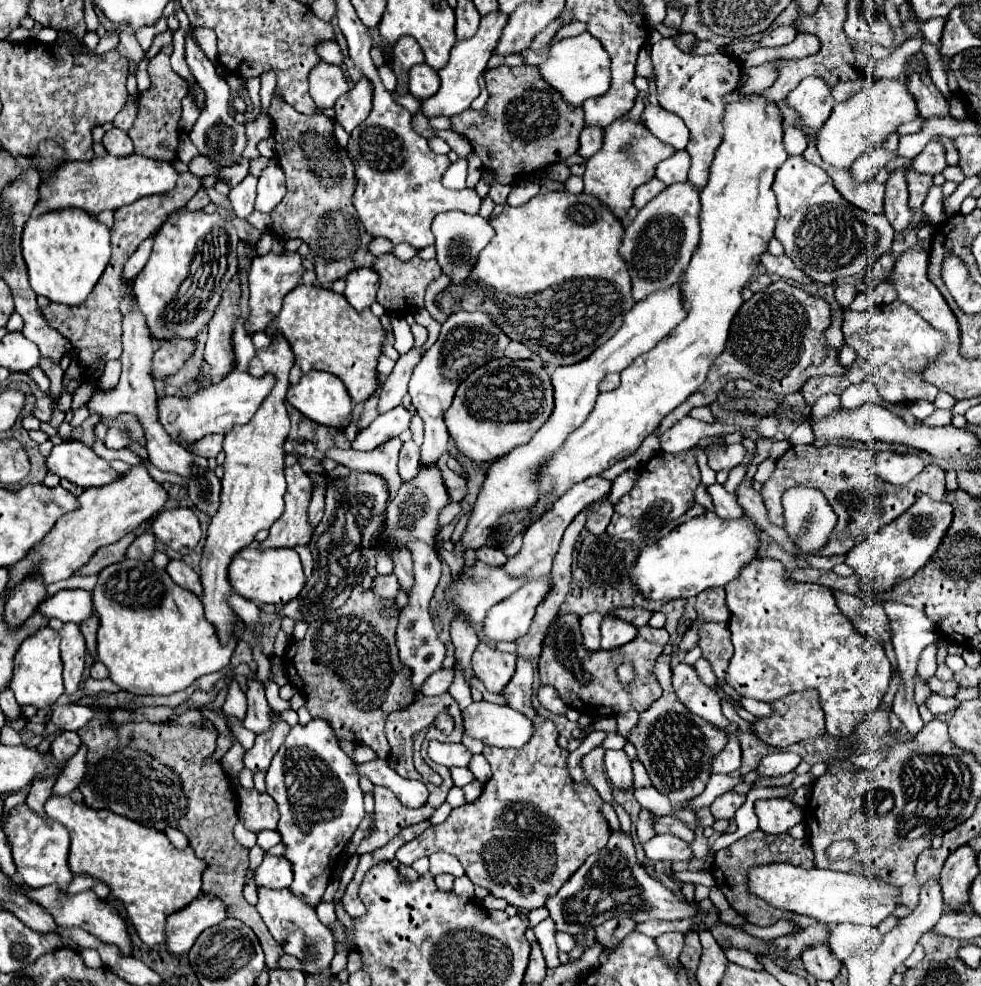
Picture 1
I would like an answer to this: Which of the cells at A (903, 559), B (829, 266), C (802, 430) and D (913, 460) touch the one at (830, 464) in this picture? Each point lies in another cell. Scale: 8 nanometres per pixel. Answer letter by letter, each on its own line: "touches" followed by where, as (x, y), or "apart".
A: touches (894, 519)
B: apart
C: touches (801, 444)
D: touches (888, 481)

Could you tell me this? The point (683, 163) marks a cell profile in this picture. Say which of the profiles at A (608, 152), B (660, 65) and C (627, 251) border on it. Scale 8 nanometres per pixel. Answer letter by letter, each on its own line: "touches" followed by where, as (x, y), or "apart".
A: touches (662, 161)
B: touches (690, 163)
C: touches (676, 183)

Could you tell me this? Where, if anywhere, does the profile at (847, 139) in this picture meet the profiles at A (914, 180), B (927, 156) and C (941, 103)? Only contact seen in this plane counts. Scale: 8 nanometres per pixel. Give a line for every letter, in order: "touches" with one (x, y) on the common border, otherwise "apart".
A: apart
B: apart
C: touches (911, 92)

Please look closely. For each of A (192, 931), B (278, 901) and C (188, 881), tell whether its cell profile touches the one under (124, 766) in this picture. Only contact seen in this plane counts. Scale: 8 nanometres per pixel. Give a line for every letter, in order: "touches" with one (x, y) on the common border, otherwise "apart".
A: touches (221, 901)
B: touches (268, 929)
C: touches (123, 815)

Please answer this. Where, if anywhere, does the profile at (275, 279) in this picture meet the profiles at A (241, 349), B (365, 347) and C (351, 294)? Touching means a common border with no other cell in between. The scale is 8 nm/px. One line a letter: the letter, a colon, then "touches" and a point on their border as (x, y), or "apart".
A: touches (246, 329)
B: touches (281, 306)
C: apart

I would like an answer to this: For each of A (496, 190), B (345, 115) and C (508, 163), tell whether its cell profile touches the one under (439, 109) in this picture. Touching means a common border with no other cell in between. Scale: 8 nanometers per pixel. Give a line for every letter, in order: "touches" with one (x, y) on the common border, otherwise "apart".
A: apart
B: apart
C: touches (461, 112)

